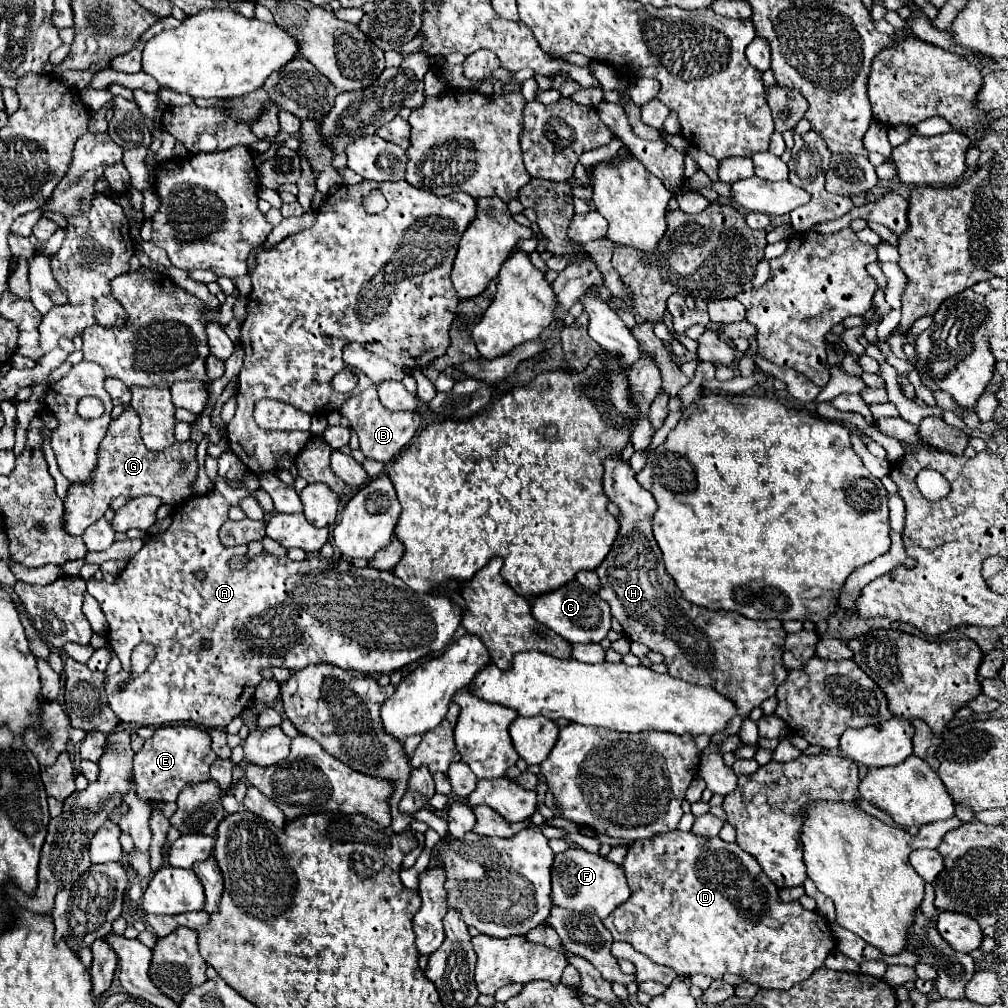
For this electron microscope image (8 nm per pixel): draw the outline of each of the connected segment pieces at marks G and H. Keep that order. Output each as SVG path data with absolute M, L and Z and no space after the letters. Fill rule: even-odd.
M125 409L123 415L109 423L107 435L99 445L99 461L95 467L95 479L91 483L71 483L65 497L65 531L71 535L81 535L89 525L103 517L109 503L115 497L141 497L155 495L165 505L173 507L193 497L193 483L197 479L199 463L197 463L197 443L187 439L183 443L175 443L167 447L167 451L151 451L143 445L139 435L139 415L135 411ZM187 461L187 473L179 471L179 463Z
M621 453L603 459L603 467L605 495L621 513L617 539L605 561L597 567L601 579L599 597L609 603L611 615L621 623L623 633L631 641L645 643L653 651L665 655L665 665L673 677L693 685L709 685L735 701L737 717L733 717L727 731L711 737L711 745L701 753L699 769L709 791L727 795L735 791L737 775L733 769L725 767L717 745L725 735L739 733L751 709L773 697L777 687L787 679L787 669L783 667L783 643L787 633L779 621L753 621L737 611L709 611L683 599L677 583L673 583L675 579L665 571L663 555L651 533L653 513L657 509L651 491L639 487L635 471Z

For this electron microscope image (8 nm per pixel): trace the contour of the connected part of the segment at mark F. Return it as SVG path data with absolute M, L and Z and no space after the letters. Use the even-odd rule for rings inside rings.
M569 847L567 851L555 855L551 869L551 883L553 883L551 893L553 903L575 911L589 911L599 915L601 919L605 919L617 905L625 903L625 899L631 895L621 865L609 861L607 857L587 853L581 847Z

